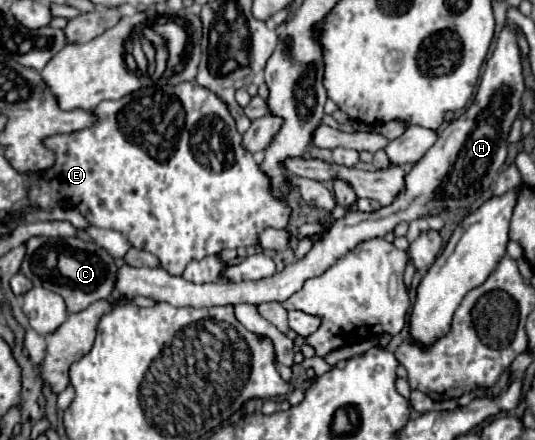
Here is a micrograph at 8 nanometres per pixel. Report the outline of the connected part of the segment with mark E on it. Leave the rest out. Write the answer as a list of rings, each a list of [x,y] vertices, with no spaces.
[[[182,82],[178,86],[152,86],[152,88],[142,88],[134,94],[128,94],[120,100],[114,102],[100,102],[94,108],[94,114],[100,118],[98,124],[94,124],[92,128],[84,128],[80,132],[72,132],[72,134],[58,134],[52,138],[46,138],[46,146],[50,150],[56,152],[56,164],[50,168],[50,172],[46,174],[36,174],[36,180],[30,184],[30,200],[40,206],[42,210],[52,210],[56,204],[60,204],[62,200],[70,200],[86,218],[92,226],[98,228],[114,228],[122,234],[128,236],[128,240],[132,242],[134,248],[138,250],[146,250],[150,254],[154,254],[162,268],[168,270],[170,274],[180,276],[182,270],[186,268],[188,262],[192,260],[202,260],[206,256],[218,254],[226,248],[248,248],[252,244],[258,242],[258,234],[272,226],[272,228],[284,228],[290,216],[290,208],[286,202],[276,200],[270,190],[268,190],[268,178],[266,174],[256,166],[254,158],[250,152],[246,152],[242,148],[242,136],[236,132],[236,122],[226,106],[226,102],[222,102],[222,98],[218,98],[214,92],[202,88],[202,86],[194,86],[192,82]]]

